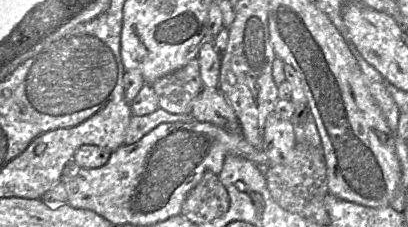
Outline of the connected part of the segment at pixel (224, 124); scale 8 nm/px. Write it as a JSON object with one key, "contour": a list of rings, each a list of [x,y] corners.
{"contour":[[[204,88],[193,100],[189,115],[198,122],[207,122],[229,133],[240,133],[237,116],[219,89]]]}

